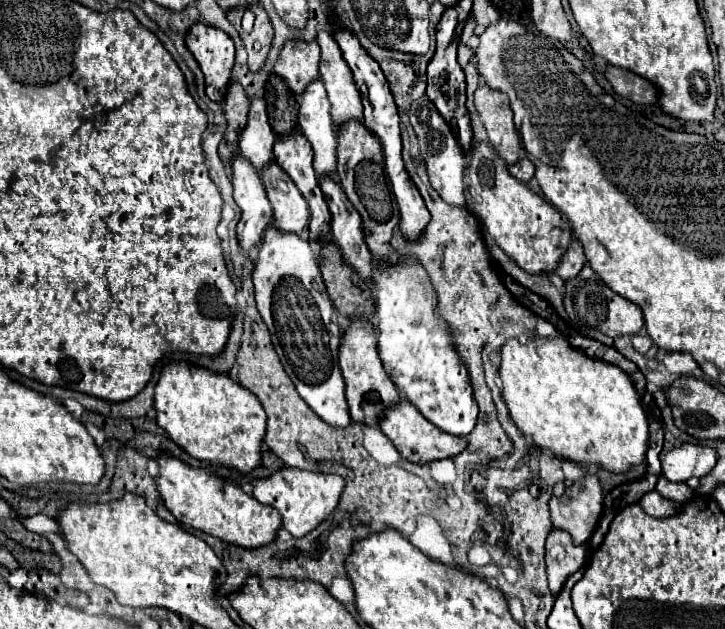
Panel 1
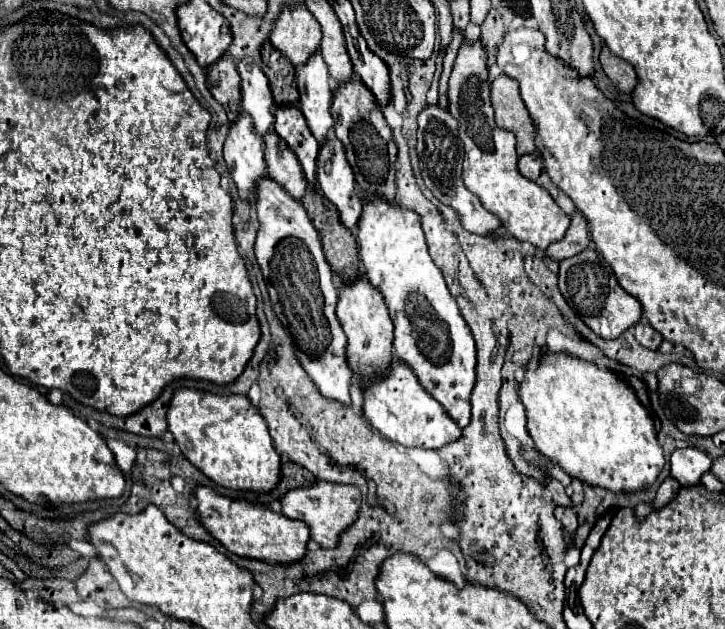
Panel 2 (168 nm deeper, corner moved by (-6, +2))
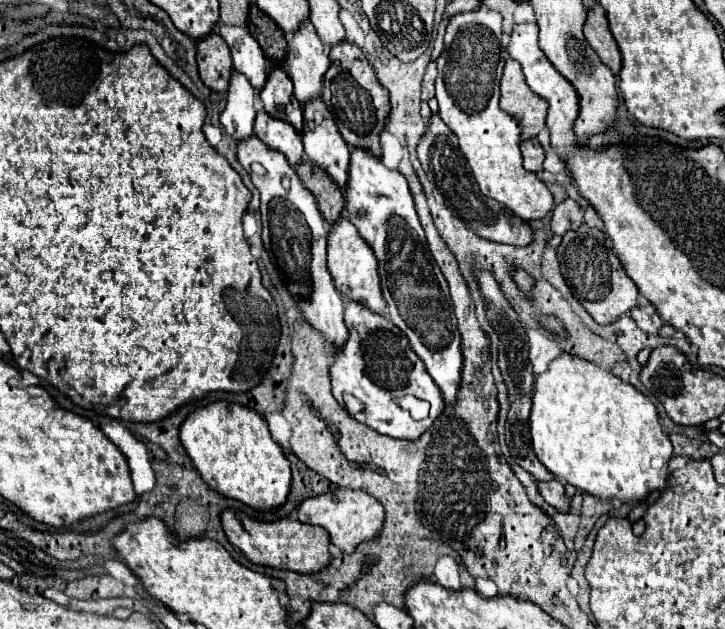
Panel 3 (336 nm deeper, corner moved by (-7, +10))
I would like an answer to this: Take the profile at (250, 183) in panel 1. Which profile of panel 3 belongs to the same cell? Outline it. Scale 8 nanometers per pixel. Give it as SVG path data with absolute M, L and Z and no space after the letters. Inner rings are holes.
M232 70L228 86L228 102L220 116L220 122L236 142L254 136L254 94L256 90L238 70Z

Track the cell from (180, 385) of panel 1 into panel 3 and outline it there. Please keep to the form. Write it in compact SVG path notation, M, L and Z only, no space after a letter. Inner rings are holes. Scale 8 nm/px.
M224 400L194 410L180 428L180 442L202 480L218 494L234 498L254 510L270 512L280 508L290 492L290 462L272 440L266 420L238 404Z

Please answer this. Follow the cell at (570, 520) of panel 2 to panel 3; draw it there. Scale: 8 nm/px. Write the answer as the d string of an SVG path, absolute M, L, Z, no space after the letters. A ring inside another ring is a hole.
M548 480L548 482L538 482L538 492L540 496L554 506L560 512L566 512L570 506L570 500L562 500L562 492L564 492L564 484L560 480Z

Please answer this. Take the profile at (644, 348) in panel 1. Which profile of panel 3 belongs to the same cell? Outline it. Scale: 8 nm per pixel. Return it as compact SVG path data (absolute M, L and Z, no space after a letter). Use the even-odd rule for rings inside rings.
M646 304L644 308L640 308L640 306L632 308L630 316L638 324L638 328L642 328L648 334L658 334L658 330L662 326L662 318L660 318L658 310L652 304Z

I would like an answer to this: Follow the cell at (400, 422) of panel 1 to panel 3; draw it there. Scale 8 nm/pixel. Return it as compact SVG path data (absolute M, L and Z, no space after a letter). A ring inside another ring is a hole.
M354 300L346 302L344 324L348 328L348 340L344 342L342 348L336 348L332 352L334 362L330 366L334 398L342 408L346 408L342 398L344 392L354 394L364 404L364 410L352 416L380 434L406 440L418 438L442 414L444 400L442 394L438 392L438 386L426 372L422 360L410 348L406 334L400 328L396 328L388 316L380 316L372 312L368 306L362 306ZM408 394L416 398L426 398L430 402L430 416L426 420L414 420L410 412L400 408L400 404L394 400L396 396Z

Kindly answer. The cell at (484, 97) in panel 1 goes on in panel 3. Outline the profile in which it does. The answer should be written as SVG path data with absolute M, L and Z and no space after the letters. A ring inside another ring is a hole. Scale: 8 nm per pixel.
M506 60L500 90L500 108L518 118L518 122L522 124L520 138L536 138L538 132L544 128L548 102L544 98L538 98L538 94L530 90L530 86L524 82L522 68L516 60Z

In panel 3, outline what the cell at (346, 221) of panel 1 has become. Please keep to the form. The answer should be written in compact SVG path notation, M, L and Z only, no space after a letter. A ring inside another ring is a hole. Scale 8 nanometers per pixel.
M308 100L304 104L304 128L302 142L308 160L314 160L328 176L336 180L340 188L346 186L346 170L350 162L350 150L342 140L334 116L320 100Z

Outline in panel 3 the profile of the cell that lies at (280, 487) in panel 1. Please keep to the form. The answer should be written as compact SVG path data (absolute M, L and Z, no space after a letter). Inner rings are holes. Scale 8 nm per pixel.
M338 488L334 492L326 492L322 496L304 500L298 508L298 520L304 524L322 526L324 530L328 530L334 546L338 546L346 554L352 554L362 542L378 538L378 532L384 526L384 508L376 498L362 490Z

